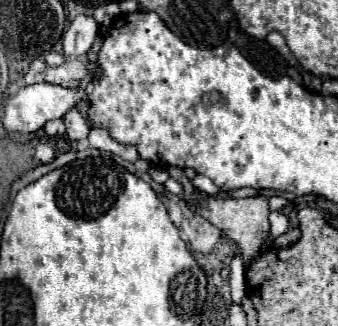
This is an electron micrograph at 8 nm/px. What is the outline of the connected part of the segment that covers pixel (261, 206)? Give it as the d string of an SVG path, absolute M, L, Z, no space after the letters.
M168 166L166 170L174 180L182 182L182 186L184 186L184 202L194 212L200 212L200 216L204 216L208 222L216 224L228 238L232 238L240 246L244 264L248 264L248 260L252 260L252 256L256 256L256 252L264 246L264 242L266 242L266 238L270 234L268 198L266 196L250 196L250 198L216 198L216 196L208 196L208 194L196 190L178 166Z

